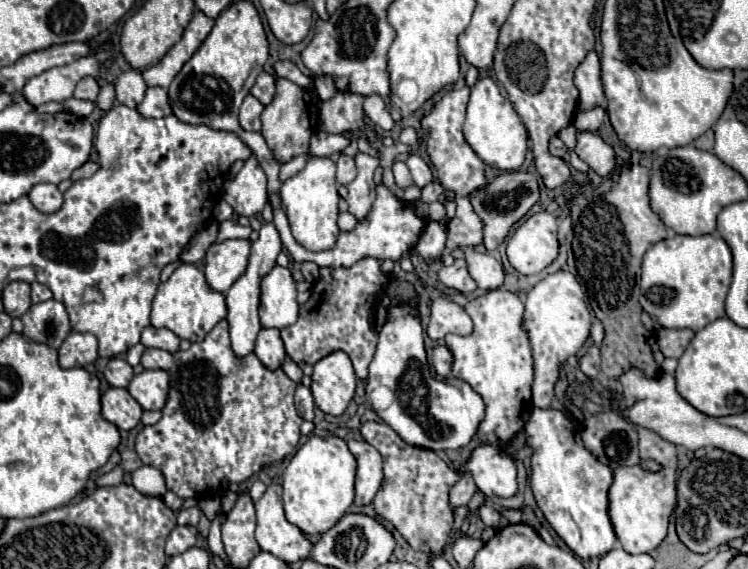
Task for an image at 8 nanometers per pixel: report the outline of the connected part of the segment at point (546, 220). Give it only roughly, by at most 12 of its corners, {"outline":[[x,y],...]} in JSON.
{"outline":[[527,218],[507,244],[509,264],[539,274],[559,254],[559,222]]}

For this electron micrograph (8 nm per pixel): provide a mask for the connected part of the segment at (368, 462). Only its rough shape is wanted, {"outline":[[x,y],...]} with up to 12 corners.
{"outline":[[347,440],[357,458],[355,504],[369,504],[383,482],[381,454]]}

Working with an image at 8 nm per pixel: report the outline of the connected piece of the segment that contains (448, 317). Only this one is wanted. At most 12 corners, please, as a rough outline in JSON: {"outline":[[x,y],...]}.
{"outline":[[445,296],[433,301],[429,338],[467,336],[473,322]]}

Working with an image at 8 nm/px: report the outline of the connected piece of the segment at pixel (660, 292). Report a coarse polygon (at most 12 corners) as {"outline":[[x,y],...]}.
{"outline":[[665,238],[643,256],[639,302],[663,328],[725,316],[731,250]]}

